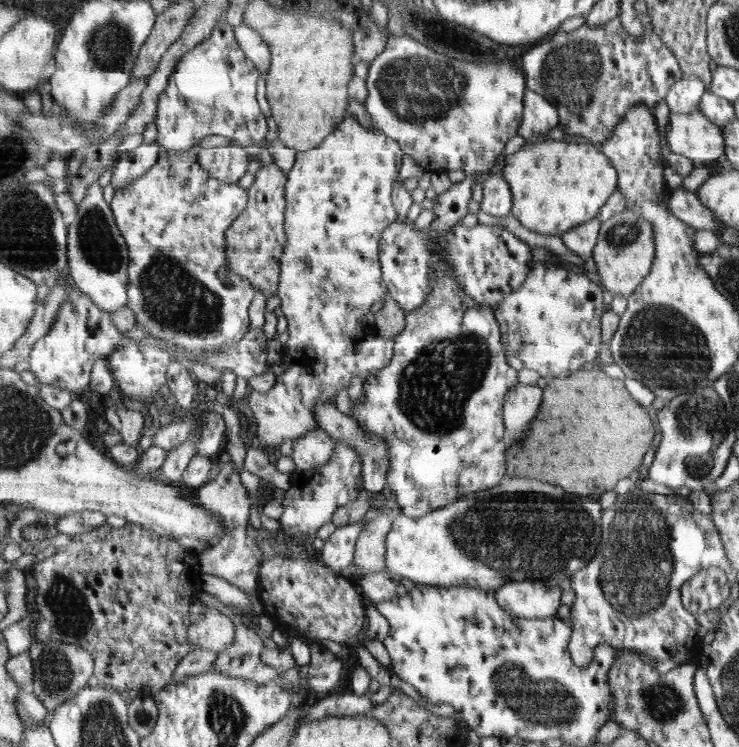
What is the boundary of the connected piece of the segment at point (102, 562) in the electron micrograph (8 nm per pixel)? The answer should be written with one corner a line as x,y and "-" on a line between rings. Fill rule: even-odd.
127,522
123,527
111,527
111,529
109,529
109,525
105,525
91,529
88,532
77,533
72,536
71,541
64,548
57,549
48,559
36,562
36,565
31,570
35,580
36,606
39,611
39,618
34,622
35,638
41,643
47,642
47,640
55,640
55,642
65,642
65,644
86,647
94,656
94,676
100,684
110,689
118,690
124,695
129,690
136,690
139,695
153,697
157,692
161,692
169,682
174,680
175,671
179,663
192,650
191,642
189,642
189,630
193,624
191,623
189,610
193,606
193,600
201,596
204,588
204,574
199,564
198,554
186,550
173,539
159,535
153,530
143,528
141,523

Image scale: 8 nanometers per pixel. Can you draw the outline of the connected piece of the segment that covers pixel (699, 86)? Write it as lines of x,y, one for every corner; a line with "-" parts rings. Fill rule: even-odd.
683,75
667,95
666,101
673,113
691,113
700,110
701,99
707,91
707,83
699,75

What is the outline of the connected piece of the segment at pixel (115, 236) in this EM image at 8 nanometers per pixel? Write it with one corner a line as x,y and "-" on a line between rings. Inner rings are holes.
98,181
89,187
69,230
69,271
73,284
107,312
128,305
130,251
118,228
112,203
105,200

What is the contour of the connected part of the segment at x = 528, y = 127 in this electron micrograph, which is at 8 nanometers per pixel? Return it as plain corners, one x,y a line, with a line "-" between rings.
527,88
524,113
518,134
526,140
532,134
545,135
559,126
558,108
546,97

